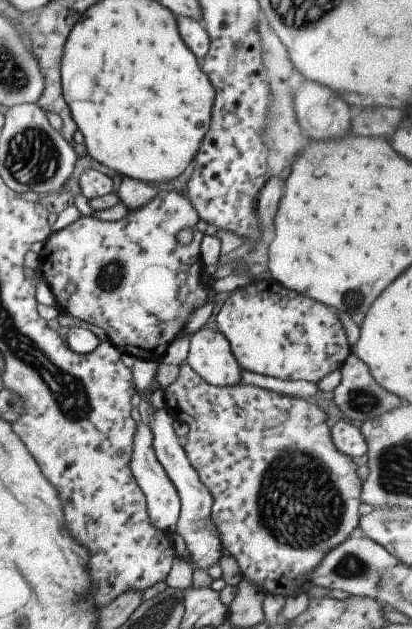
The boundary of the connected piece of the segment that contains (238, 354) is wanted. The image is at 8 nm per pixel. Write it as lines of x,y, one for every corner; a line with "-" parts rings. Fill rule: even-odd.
264,276
232,292
216,315
216,321
218,332
226,337
241,370
281,380
304,380
318,384
330,373
340,370
351,353
344,325
334,310
304,294
287,289
269,276

